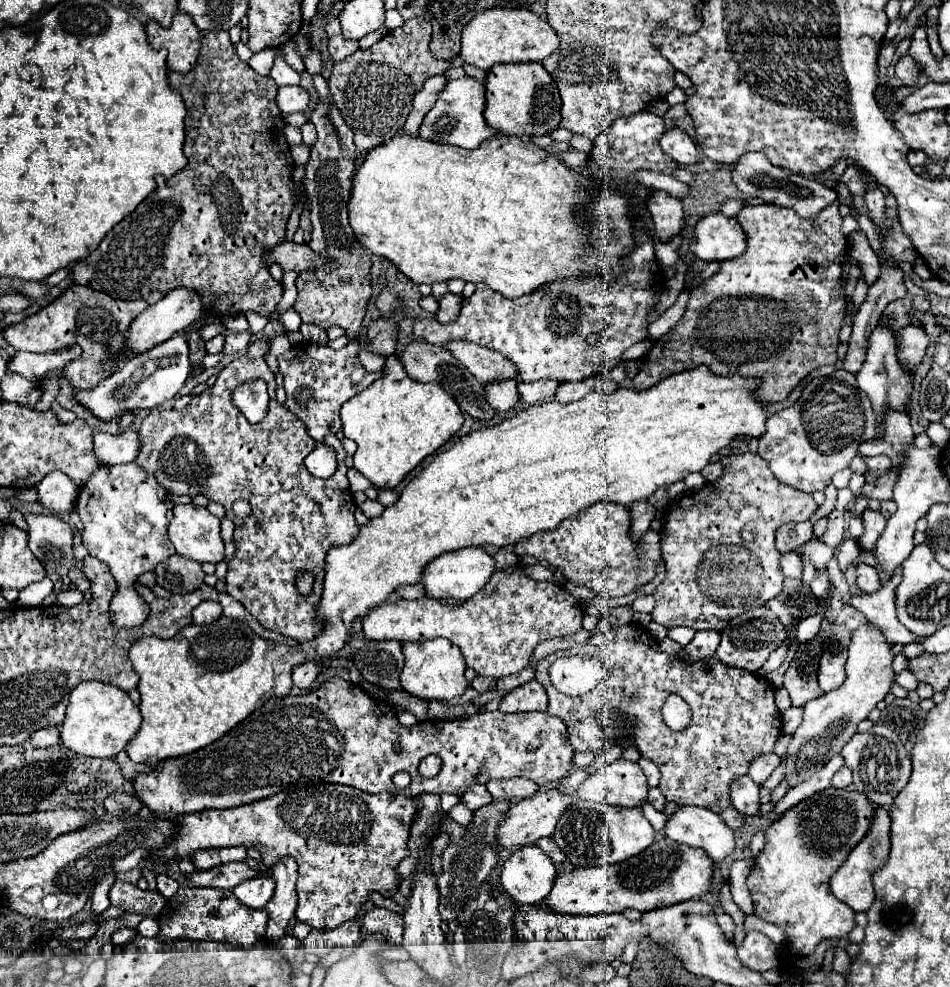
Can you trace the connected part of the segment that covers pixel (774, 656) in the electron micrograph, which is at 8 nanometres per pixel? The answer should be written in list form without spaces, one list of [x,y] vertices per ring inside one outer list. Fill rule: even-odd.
[[[785,643],[777,649],[777,651],[773,651],[771,655],[769,655],[769,659],[765,661],[765,667],[761,667],[761,671],[757,673],[757,675],[761,675],[761,677],[767,677],[771,671],[775,671],[783,661],[785,661]]]

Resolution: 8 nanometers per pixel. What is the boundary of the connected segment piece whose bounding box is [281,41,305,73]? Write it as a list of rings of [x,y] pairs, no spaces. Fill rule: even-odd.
[[[289,41],[289,43],[285,43],[285,47],[281,47],[283,49],[283,53],[285,53],[285,59],[287,59],[287,63],[289,65],[293,65],[299,73],[305,69],[305,65],[303,65],[303,61],[301,61],[301,57],[297,55],[297,51],[295,51],[295,41]]]

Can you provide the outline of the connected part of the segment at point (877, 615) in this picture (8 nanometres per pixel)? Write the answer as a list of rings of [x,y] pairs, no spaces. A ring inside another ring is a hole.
[[[901,567],[895,571],[891,583],[887,583],[873,595],[851,597],[851,605],[859,609],[871,625],[879,627],[879,631],[889,643],[909,643],[909,633],[905,631],[905,627],[901,627],[899,619],[895,617],[895,589],[899,581],[901,581]]]

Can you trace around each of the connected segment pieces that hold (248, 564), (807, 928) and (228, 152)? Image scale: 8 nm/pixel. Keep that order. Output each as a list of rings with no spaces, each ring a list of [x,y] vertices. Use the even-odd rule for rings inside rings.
[[[237,357],[237,359],[233,359],[233,361],[219,373],[215,385],[209,387],[209,389],[205,389],[205,391],[199,393],[199,395],[191,395],[191,403],[189,403],[185,409],[181,409],[181,411],[171,409],[171,411],[153,411],[153,413],[149,413],[149,415],[143,419],[143,423],[141,423],[139,439],[141,439],[141,451],[139,451],[135,463],[141,465],[141,467],[143,467],[145,471],[149,471],[151,475],[155,475],[157,483],[161,483],[161,487],[165,487],[165,489],[167,489],[169,493],[173,493],[173,495],[205,495],[209,501],[221,503],[221,505],[225,507],[227,517],[235,523],[235,555],[233,555],[233,559],[227,563],[227,565],[229,565],[229,571],[227,571],[227,577],[225,577],[225,579],[227,579],[227,593],[229,593],[231,597],[235,597],[237,601],[241,601],[243,607],[245,607],[265,629],[271,629],[271,631],[281,633],[283,637],[291,637],[291,639],[295,639],[295,641],[313,639],[313,637],[321,631],[321,623],[317,621],[313,607],[315,607],[315,603],[321,599],[321,591],[323,591],[323,589],[321,589],[321,581],[323,581],[323,569],[325,569],[325,555],[327,555],[327,551],[329,551],[333,545],[349,543],[349,541],[357,535],[357,531],[359,531],[359,523],[357,523],[355,517],[353,517],[353,511],[355,511],[357,505],[355,505],[355,501],[353,501],[353,495],[349,493],[349,481],[347,481],[347,477],[345,477],[345,473],[347,473],[347,467],[345,467],[345,449],[343,449],[341,441],[339,441],[335,435],[327,435],[327,437],[323,439],[323,441],[325,441],[329,447],[333,447],[335,453],[337,453],[337,471],[335,471],[329,479],[317,479],[317,477],[313,477],[313,475],[305,469],[303,459],[305,459],[305,457],[311,453],[311,449],[315,447],[315,439],[303,429],[301,419],[297,419],[289,409],[285,409],[283,405],[279,405],[279,403],[275,401],[275,375],[269,371],[269,367],[267,367],[267,363],[265,363],[263,357],[259,357],[259,359],[247,359],[247,357]],[[256,379],[265,379],[265,383],[267,383],[267,387],[269,387],[269,397],[271,397],[271,401],[269,401],[269,411],[267,411],[265,419],[261,419],[259,423],[253,425],[253,423],[249,423],[249,421],[241,415],[241,411],[237,411],[237,407],[232,403],[231,393],[236,387],[245,383],[246,380]],[[235,499],[247,499],[247,501],[251,503],[251,515],[249,515],[249,517],[239,519],[239,517],[233,515],[231,505],[233,505]],[[303,571],[307,571],[307,573],[311,573],[311,575],[315,577],[315,587],[313,587],[313,593],[309,593],[309,595],[301,595],[301,593],[297,591],[297,575],[303,573]]]
[[[829,787],[815,793],[795,807],[787,809],[779,821],[775,821],[765,835],[765,851],[755,859],[755,865],[747,877],[747,887],[753,897],[755,915],[781,927],[787,935],[787,961],[785,967],[793,967],[795,961],[815,953],[817,945],[825,939],[847,939],[855,927],[855,911],[841,903],[831,891],[829,881],[835,871],[845,863],[849,851],[867,833],[873,815],[873,803],[859,791],[845,791]]]
[[[205,31],[203,39],[201,39],[201,51],[199,51],[199,61],[197,65],[189,71],[189,73],[169,73],[169,85],[179,91],[183,95],[185,107],[187,107],[187,117],[185,117],[185,135],[187,135],[187,167],[181,169],[179,173],[175,173],[173,177],[165,179],[165,177],[157,177],[157,189],[131,213],[127,215],[121,223],[117,223],[107,235],[105,239],[99,243],[99,247],[87,257],[87,261],[77,261],[71,265],[71,277],[75,283],[79,285],[87,285],[93,287],[97,291],[103,291],[115,299],[143,299],[149,305],[157,303],[159,299],[163,299],[173,287],[189,287],[191,291],[197,291],[197,295],[201,295],[203,299],[203,311],[207,317],[235,317],[235,315],[243,315],[247,311],[255,311],[263,317],[269,317],[277,303],[281,301],[283,295],[283,287],[279,281],[275,281],[271,277],[271,273],[265,267],[265,259],[261,259],[261,255],[265,255],[265,251],[269,247],[275,247],[279,241],[285,239],[285,229],[287,229],[287,219],[293,211],[293,183],[291,183],[291,171],[293,171],[293,159],[289,153],[289,143],[283,135],[283,119],[279,117],[279,109],[275,107],[275,91],[277,85],[271,77],[261,77],[257,75],[245,61],[241,61],[235,53],[233,43],[229,41],[229,33],[227,31]]]

